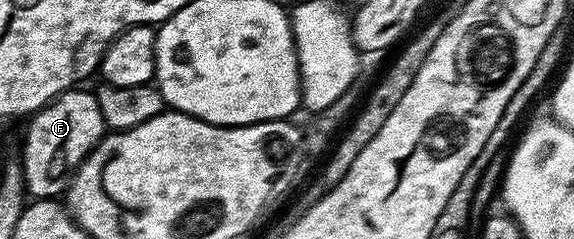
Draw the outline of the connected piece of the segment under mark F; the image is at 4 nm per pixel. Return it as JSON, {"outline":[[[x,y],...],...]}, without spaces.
{"outline":[[[77,85],[70,91],[63,91],[57,99],[52,99],[42,110],[36,112],[27,120],[28,132],[24,135],[24,185],[29,196],[36,199],[56,199],[67,192],[69,180],[76,174],[82,161],[100,144],[106,134],[106,126],[98,101],[91,90],[83,91],[83,86]]]}

